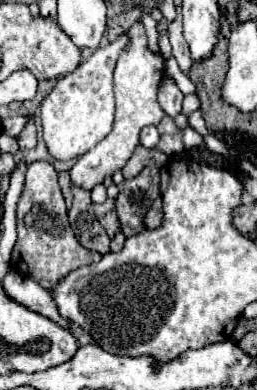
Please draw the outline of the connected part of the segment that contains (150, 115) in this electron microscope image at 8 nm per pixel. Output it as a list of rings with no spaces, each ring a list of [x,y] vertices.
[[[135,22],[129,32],[129,44],[123,48],[119,60],[117,60],[117,68],[115,68],[115,98],[117,98],[117,110],[115,110],[115,124],[113,130],[95,146],[91,148],[87,154],[83,154],[75,166],[69,170],[71,174],[71,182],[79,188],[87,188],[93,190],[95,184],[101,184],[103,178],[111,176],[115,170],[121,170],[127,160],[131,158],[135,146],[139,144],[139,132],[143,126],[151,126],[151,124],[159,124],[161,118],[165,116],[165,112],[161,110],[159,102],[157,102],[157,92],[159,92],[159,84],[163,80],[163,56],[159,52],[153,52],[147,44],[147,34],[145,28],[139,22]]]

